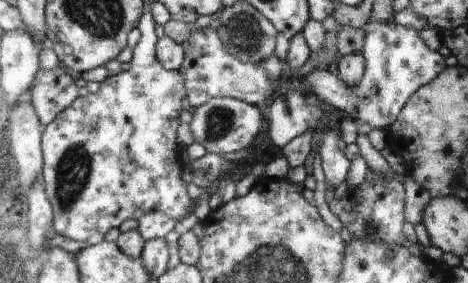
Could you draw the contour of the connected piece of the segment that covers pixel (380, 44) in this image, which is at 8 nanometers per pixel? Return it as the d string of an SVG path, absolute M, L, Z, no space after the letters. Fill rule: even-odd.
M371 17L362 29L365 31L363 52L366 68L359 84L346 85L328 70L314 69L306 77L290 82L287 88L295 84L306 86L320 101L334 105L342 116L354 120L367 130L383 128L388 131L410 96L447 67L445 57L428 48L414 28L373 20Z

